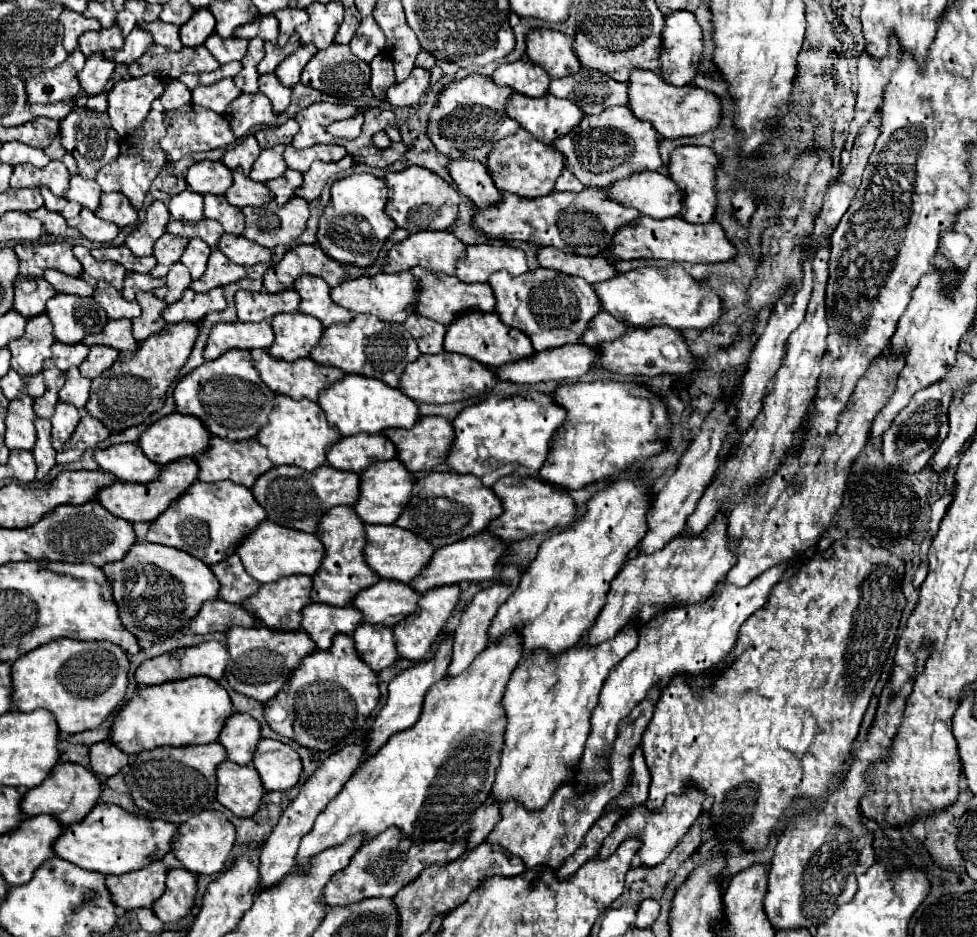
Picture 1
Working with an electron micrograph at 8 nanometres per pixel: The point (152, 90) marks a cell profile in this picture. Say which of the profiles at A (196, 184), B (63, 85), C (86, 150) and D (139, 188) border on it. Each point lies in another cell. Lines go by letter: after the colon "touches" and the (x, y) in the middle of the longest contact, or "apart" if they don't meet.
A: apart
B: apart
C: touches (112, 126)
D: touches (138, 127)

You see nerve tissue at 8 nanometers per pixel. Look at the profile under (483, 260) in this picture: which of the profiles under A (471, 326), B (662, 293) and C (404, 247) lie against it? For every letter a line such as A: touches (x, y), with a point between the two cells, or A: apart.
A: apart
B: apart
C: touches (459, 260)

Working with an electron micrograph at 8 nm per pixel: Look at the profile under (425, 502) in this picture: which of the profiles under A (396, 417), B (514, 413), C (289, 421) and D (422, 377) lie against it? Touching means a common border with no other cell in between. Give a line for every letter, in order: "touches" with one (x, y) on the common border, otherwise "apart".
A: apart
B: touches (474, 476)
C: apart
D: apart

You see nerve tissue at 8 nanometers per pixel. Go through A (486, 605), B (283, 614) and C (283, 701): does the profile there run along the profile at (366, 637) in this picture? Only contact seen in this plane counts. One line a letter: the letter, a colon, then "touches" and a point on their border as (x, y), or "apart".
A: apart
B: apart
C: touches (361, 658)

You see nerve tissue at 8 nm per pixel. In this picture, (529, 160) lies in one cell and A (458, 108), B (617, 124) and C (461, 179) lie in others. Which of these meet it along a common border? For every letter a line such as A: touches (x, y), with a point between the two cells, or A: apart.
A: touches (499, 140)
B: touches (560, 154)
C: touches (493, 180)

